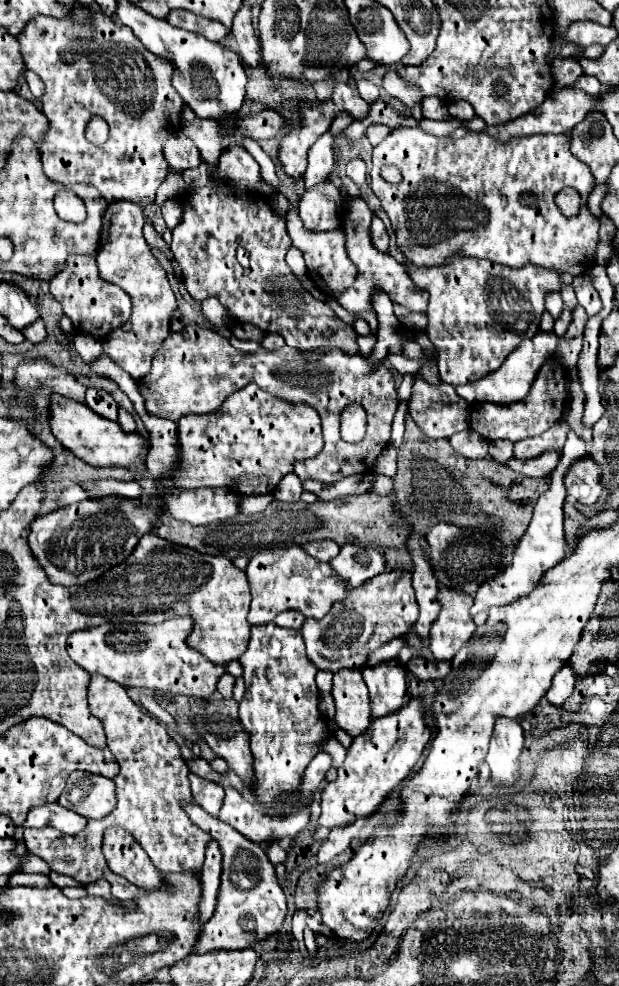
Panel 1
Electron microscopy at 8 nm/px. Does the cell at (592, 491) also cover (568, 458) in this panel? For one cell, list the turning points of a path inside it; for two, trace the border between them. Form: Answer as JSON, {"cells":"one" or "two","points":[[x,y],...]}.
{"cells":"two","points":[[567,495],[564,480],[566,474],[568,473],[568,470],[570,470],[572,464],[575,464],[577,461],[583,460],[585,457],[587,457]]}

